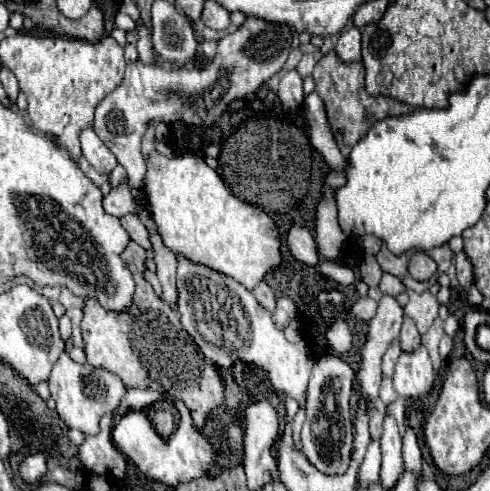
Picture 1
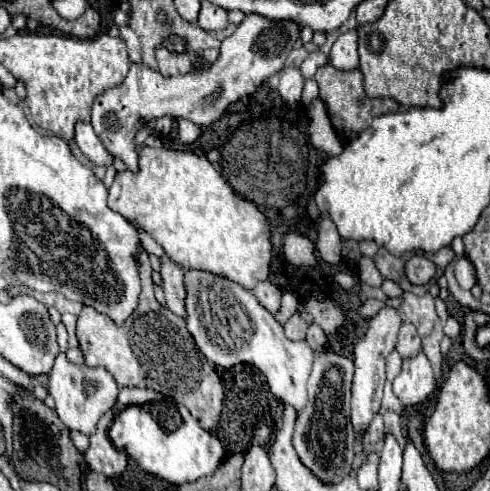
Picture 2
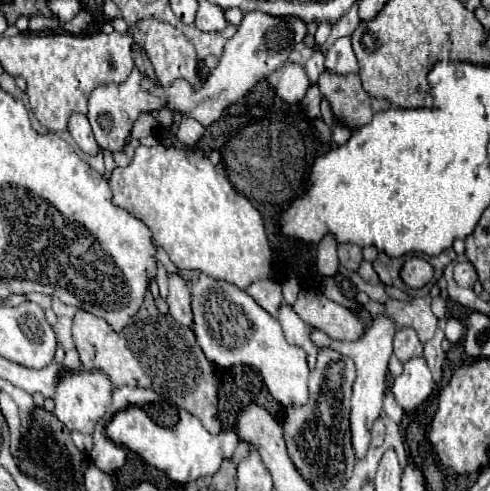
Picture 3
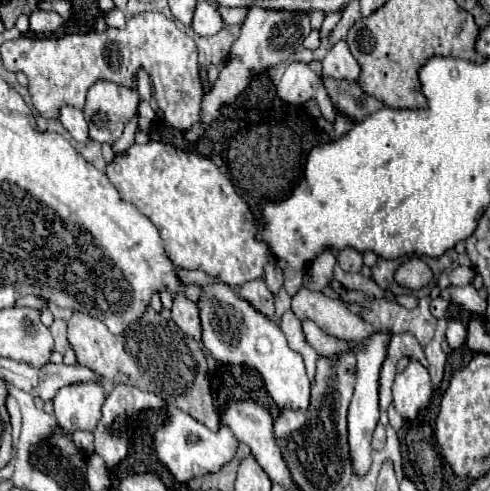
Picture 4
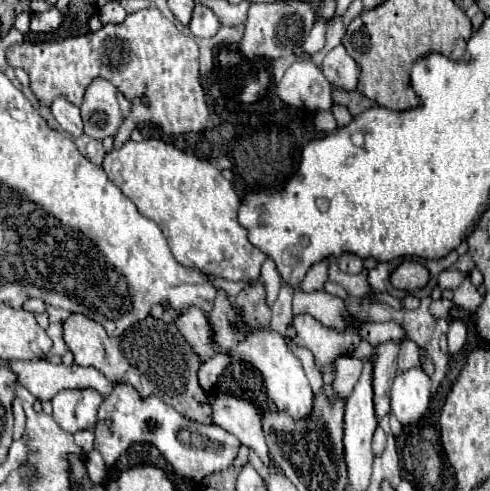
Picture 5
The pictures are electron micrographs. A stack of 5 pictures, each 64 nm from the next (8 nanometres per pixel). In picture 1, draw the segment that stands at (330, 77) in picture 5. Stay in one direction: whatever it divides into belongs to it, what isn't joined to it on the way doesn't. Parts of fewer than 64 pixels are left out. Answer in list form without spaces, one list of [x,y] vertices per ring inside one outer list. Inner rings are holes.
[[[352,26],[340,34],[340,40],[336,44],[336,52],[344,62],[360,60],[360,30],[356,26]]]

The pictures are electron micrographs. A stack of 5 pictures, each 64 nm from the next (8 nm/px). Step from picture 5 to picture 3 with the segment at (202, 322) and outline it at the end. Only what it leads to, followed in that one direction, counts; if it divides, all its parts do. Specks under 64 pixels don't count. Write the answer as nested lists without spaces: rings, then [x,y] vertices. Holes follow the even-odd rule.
[[[168,274],[168,308],[174,320],[180,320],[180,324],[192,326],[192,308],[190,308],[190,290],[182,276]]]

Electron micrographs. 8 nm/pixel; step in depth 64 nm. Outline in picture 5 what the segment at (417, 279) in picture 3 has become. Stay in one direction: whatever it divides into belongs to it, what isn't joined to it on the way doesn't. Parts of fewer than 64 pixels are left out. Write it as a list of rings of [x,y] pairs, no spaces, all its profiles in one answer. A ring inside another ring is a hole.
[[[406,260],[402,262],[394,272],[392,272],[392,284],[400,290],[406,290],[406,292],[412,292],[412,290],[418,290],[418,288],[424,288],[428,284],[428,270],[426,266],[422,266],[420,262],[416,260]]]

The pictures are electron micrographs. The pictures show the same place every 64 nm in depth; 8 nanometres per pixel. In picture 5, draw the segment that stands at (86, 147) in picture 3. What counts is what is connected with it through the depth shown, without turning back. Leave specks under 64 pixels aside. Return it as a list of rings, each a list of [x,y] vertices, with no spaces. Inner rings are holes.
[[[56,98],[52,102],[52,114],[56,118],[56,122],[72,136],[82,136],[84,134],[84,124],[80,118],[80,108],[76,108],[74,104],[70,104],[64,98]]]

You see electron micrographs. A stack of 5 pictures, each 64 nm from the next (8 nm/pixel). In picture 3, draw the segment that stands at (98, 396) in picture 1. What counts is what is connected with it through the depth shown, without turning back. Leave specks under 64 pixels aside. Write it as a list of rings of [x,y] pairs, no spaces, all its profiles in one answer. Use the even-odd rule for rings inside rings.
[[[74,370],[74,372],[64,372],[56,384],[56,394],[54,394],[54,404],[56,410],[54,414],[58,420],[68,428],[68,430],[78,430],[82,434],[92,434],[96,422],[106,414],[106,408],[112,402],[112,380],[102,372],[102,370]]]

